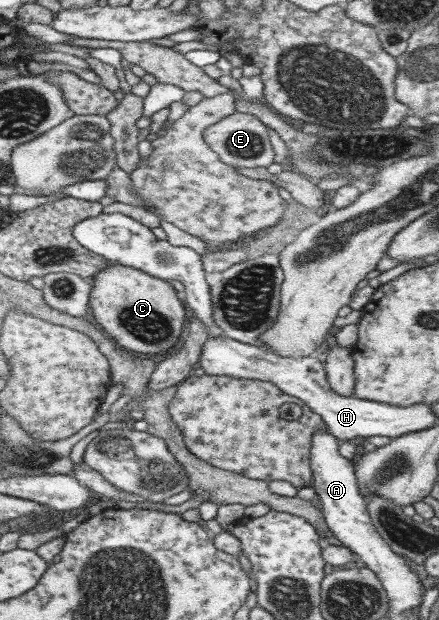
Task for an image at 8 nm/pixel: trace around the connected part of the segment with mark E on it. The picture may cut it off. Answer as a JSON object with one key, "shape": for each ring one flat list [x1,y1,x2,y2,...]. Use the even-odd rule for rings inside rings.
{"shape":[[234,112,218,122,207,126,202,133,203,141,218,156,221,162,238,169,268,167,273,162,274,153,268,141,266,125,250,113]]}

